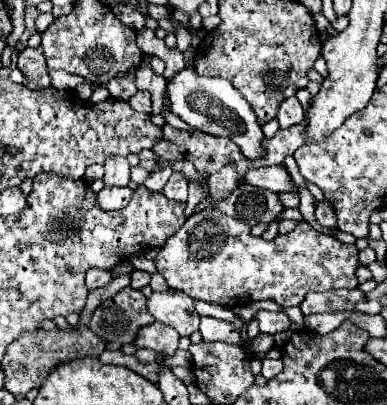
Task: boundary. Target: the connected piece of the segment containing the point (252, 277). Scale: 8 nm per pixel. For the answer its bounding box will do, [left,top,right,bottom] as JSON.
[155,208,359,308]

